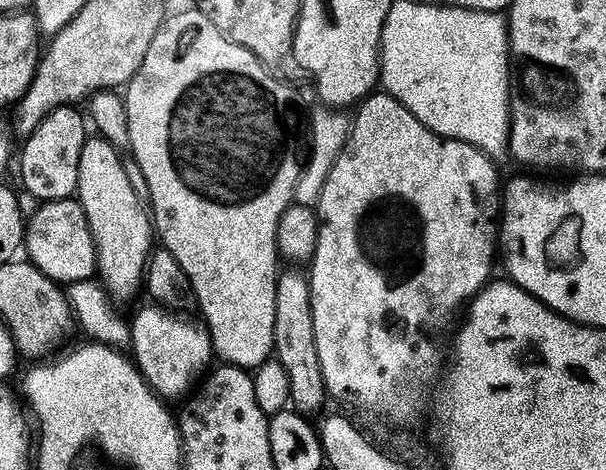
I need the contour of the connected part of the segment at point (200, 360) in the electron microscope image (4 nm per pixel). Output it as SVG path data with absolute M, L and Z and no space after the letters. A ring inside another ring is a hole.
M147 303L130 321L130 353L136 368L157 396L171 401L191 390L194 379L199 380L211 366L213 360L212 341L207 328L201 322L184 319L181 314L163 308L155 303Z

